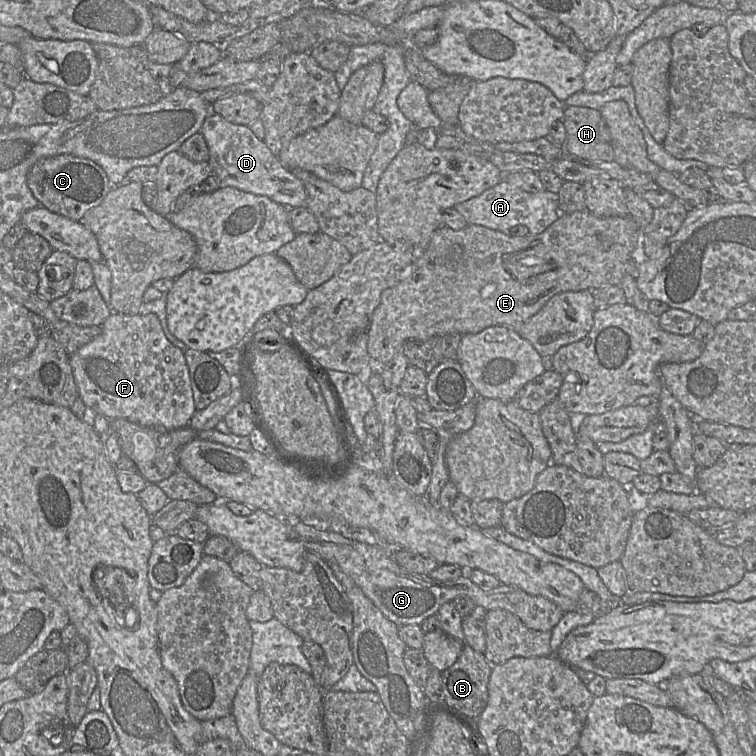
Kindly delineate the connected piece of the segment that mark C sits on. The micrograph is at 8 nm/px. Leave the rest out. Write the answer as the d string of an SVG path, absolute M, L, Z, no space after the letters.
M72 154L38 161L27 175L27 184L40 206L76 221L98 206L109 192L109 179L104 170L92 160Z

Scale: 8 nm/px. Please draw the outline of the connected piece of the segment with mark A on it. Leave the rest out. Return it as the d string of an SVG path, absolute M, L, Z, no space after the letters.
M505 178L480 195L458 203L454 208L470 225L482 225L508 234L510 229L517 225L526 226L530 234L539 234L555 222L561 214L557 194L546 190L529 193L511 185Z

